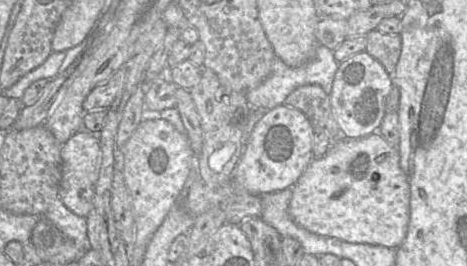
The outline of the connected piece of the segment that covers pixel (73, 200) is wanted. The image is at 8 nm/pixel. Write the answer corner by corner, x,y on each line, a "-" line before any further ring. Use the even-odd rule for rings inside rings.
78,131
61,148
62,176
59,198
73,213
86,218
92,208
95,184
102,164
102,150
99,140
89,133

